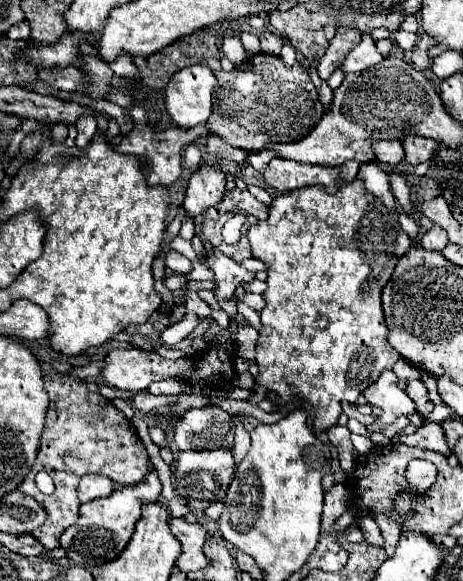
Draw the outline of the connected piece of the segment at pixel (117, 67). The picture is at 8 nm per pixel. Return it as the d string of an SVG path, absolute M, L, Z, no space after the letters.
M120 56L116 62L110 64L112 72L116 76L122 76L122 78L130 78L134 80L136 78L136 66L132 64L132 56Z

